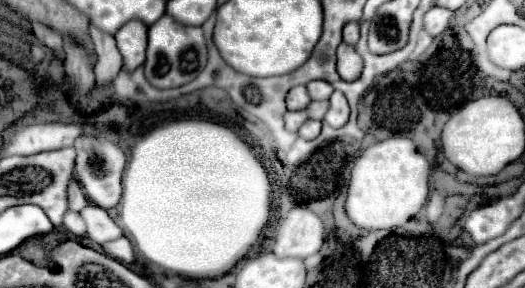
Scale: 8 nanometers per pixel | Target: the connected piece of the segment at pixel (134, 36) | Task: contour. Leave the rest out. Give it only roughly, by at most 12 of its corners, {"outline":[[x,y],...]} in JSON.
{"outline":[[133,19],[115,33],[127,71],[145,63],[147,25]]}

